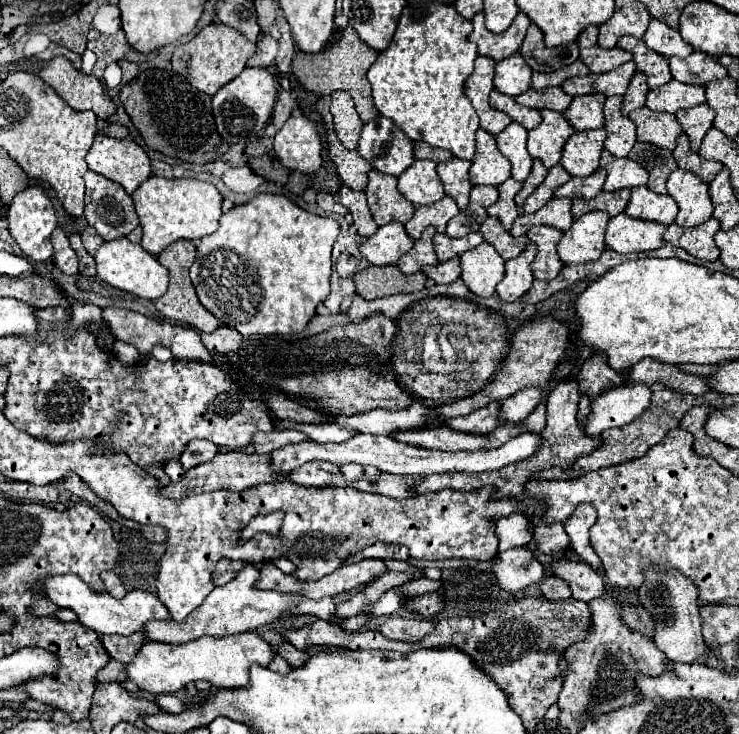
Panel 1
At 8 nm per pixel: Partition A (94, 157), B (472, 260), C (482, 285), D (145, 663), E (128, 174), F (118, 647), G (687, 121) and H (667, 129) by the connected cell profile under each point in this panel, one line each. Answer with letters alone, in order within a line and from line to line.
A E
B C
D
F
G
H

